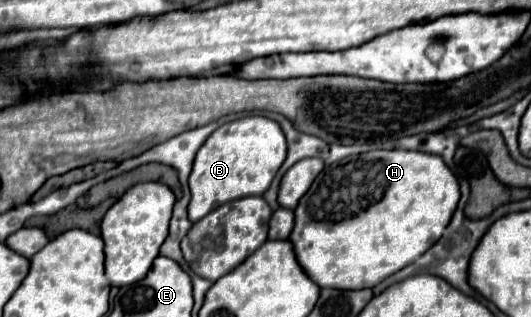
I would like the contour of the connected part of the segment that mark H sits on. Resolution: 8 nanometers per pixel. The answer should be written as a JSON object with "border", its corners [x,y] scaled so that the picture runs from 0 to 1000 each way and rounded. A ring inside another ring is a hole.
{"border":[[[702,473],[676,492],[657,492],[653,505],[612,524],[601,543],[556,656],[556,719],[544,757],[556,782],[559,826],[605,909],[702,909],[729,871],[770,839],[831,751],[861,656],[864,618],[861,562],[819,486],[774,473]]]}

